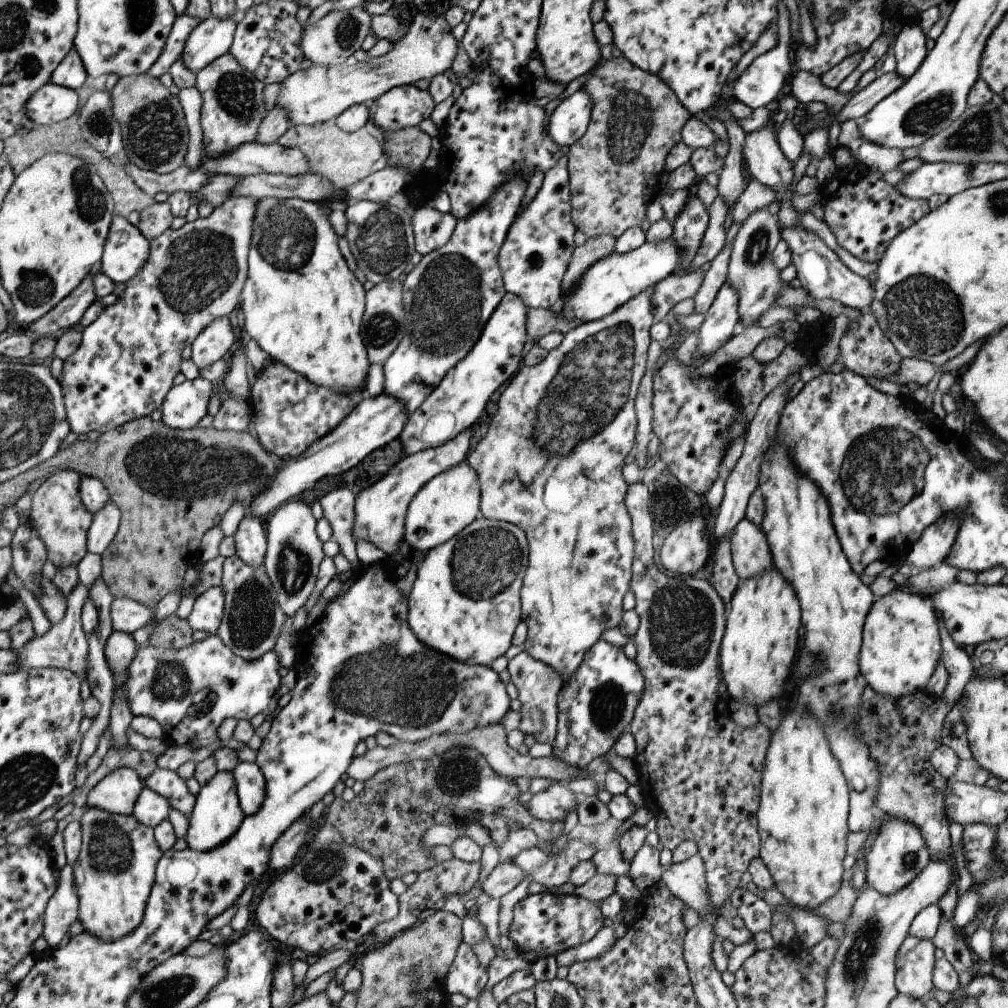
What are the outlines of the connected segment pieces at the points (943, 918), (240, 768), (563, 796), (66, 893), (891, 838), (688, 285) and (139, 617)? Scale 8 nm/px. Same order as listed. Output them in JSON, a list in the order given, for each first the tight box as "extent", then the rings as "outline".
[{"extent":[930,874,972,988],"outline":[[[952,874],[950,885],[947,890],[937,899],[936,907],[940,910],[940,921],[938,922],[935,934],[930,940],[934,948],[940,948],[943,958],[951,964],[958,976],[958,986],[965,988],[972,979],[971,950],[967,944],[967,938],[962,932],[957,932],[953,922],[953,909],[957,902],[958,876]]]},{"extent":[232,762,265,817],"outline":[[[238,762],[232,769],[238,803],[245,817],[254,815],[265,798],[265,781],[259,767]]]},{"extent":[523,782,579,822],"outline":[[[556,782],[547,790],[534,794],[523,806],[536,819],[563,822],[569,810],[576,810],[579,796],[569,791],[564,782]]]},{"extent":[42,863,78,949],"outline":[[[65,863],[55,892],[47,901],[42,918],[42,936],[49,949],[59,946],[71,923],[77,918],[78,900],[72,883],[72,866]]]},{"extent":[865,818,930,895],"outline":[[[890,818],[879,827],[877,837],[865,855],[865,882],[882,895],[893,895],[906,887],[930,861],[918,828],[908,822]]]},{"extent":[651,267,703,322],"outline":[[[699,267],[680,277],[667,275],[661,279],[651,297],[654,322],[663,320],[663,316],[680,300],[693,298],[701,286],[703,275],[703,270]]]},{"extent":[108,597,153,635],"outline":[[[112,597],[108,614],[112,630],[131,635],[137,628],[149,623],[151,616],[153,616],[153,609],[145,608],[129,597]]]}]

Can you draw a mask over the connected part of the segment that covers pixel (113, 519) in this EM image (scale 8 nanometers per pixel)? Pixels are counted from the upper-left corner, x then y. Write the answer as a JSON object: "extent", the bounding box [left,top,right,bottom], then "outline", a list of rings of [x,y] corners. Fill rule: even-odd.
{"extent":[86,499,119,554],"outline":[[[109,499],[105,501],[93,514],[90,525],[86,530],[86,550],[93,554],[101,554],[114,539],[118,530],[119,509]]]}

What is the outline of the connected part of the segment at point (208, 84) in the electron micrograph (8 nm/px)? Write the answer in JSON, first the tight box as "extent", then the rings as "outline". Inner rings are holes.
{"extent":[195,52,265,159],"outline":[[[228,52],[196,72],[195,88],[200,92],[202,146],[209,159],[216,159],[245,143],[253,143],[265,118],[263,84],[245,70]]]}

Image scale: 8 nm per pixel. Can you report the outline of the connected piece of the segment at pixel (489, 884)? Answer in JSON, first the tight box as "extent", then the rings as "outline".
{"extent":[481,860,527,899],"outline":[[[499,860],[485,878],[481,890],[491,899],[499,899],[503,894],[513,890],[527,875],[512,860]]]}

